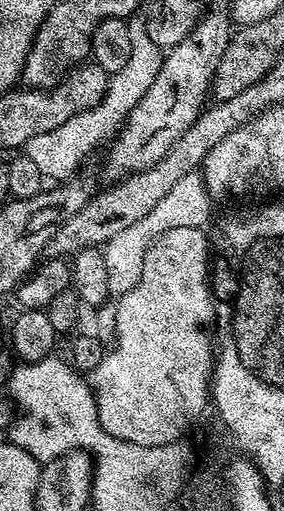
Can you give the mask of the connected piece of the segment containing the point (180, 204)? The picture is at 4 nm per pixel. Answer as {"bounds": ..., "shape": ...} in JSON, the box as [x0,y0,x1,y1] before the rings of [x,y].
{"bounds":[104,171,212,296],"shape":[[[195,171],[184,175],[184,179],[179,179],[172,186],[172,191],[168,191],[168,195],[164,195],[164,199],[160,199],[160,203],[156,203],[156,207],[152,207],[148,215],[144,215],[144,219],[132,223],[132,227],[125,231],[112,235],[112,239],[104,247],[111,296],[122,296],[138,282],[140,271],[144,267],[144,255],[150,250],[150,244],[160,235],[176,227],[203,228],[207,224],[205,221],[210,217],[210,205],[212,206],[212,198],[206,192],[206,186],[202,184],[202,174]]]}

